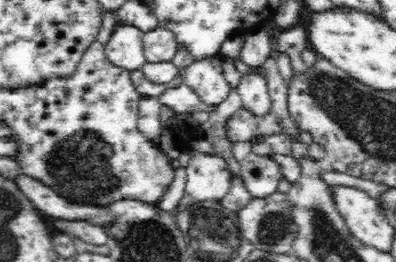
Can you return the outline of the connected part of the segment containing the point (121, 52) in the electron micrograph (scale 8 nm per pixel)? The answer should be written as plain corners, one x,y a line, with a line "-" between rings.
118,22
107,45
104,45
105,53
111,63
129,71
141,69
146,62
142,42
143,33
144,31
138,27

